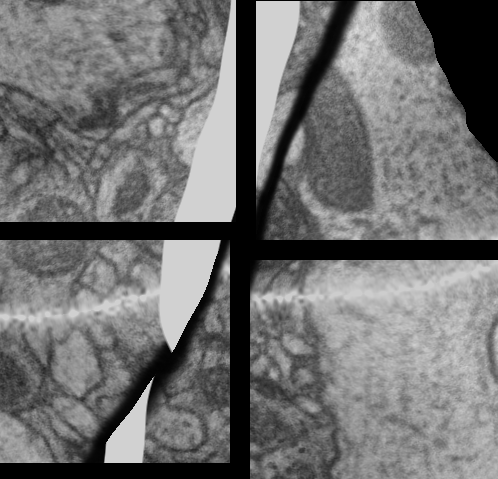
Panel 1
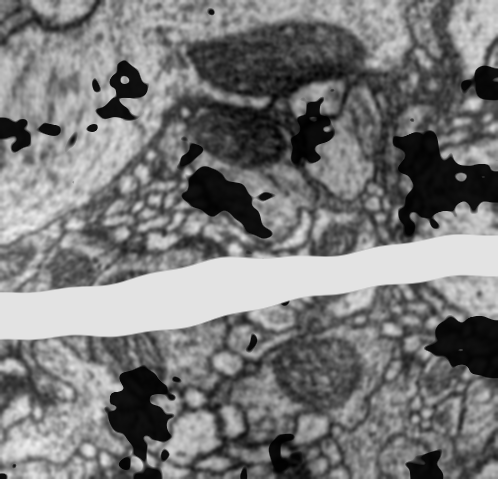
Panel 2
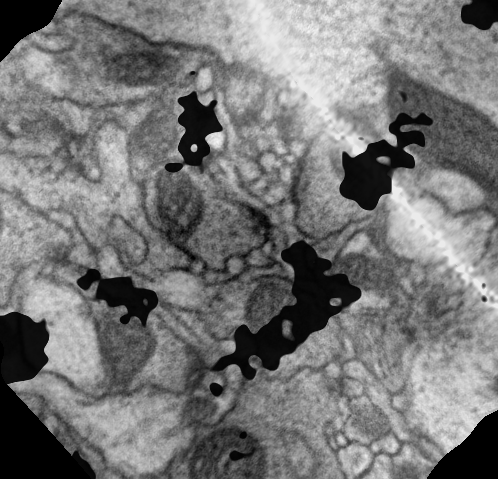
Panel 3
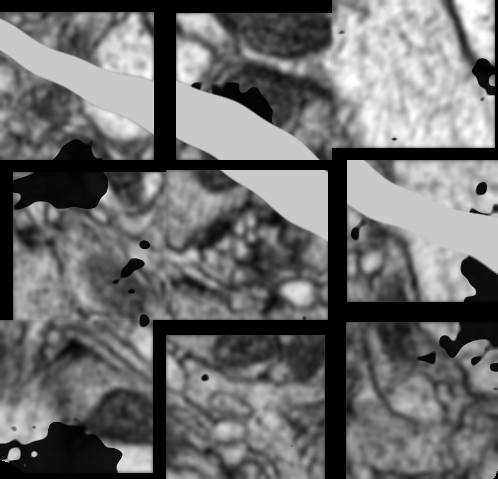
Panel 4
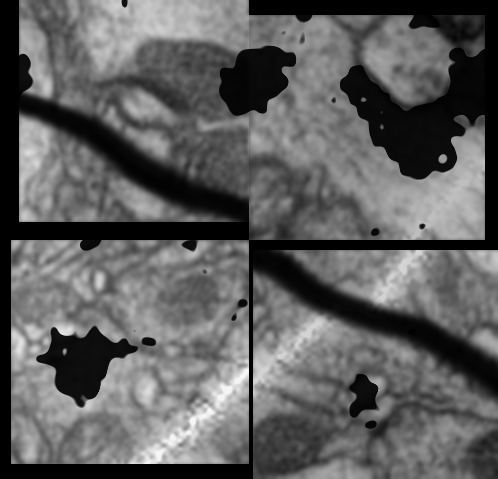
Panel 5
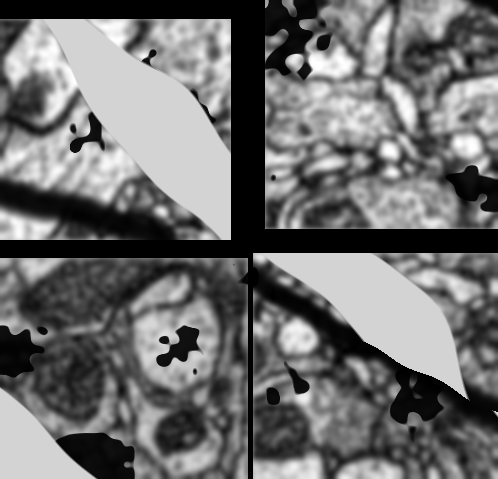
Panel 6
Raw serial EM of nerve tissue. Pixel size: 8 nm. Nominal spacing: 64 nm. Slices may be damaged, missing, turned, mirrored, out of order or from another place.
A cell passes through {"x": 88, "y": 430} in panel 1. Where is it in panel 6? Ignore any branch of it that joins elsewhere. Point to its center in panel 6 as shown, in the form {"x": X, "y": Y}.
{"x": 466, "y": 146}

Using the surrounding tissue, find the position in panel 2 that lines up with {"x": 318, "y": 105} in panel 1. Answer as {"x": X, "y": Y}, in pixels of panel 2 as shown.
{"x": 319, "y": 60}

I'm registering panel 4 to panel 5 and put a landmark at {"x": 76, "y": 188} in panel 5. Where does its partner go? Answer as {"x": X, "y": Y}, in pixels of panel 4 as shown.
{"x": 12, "y": 138}

